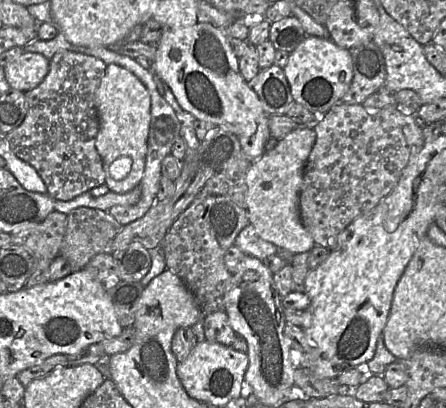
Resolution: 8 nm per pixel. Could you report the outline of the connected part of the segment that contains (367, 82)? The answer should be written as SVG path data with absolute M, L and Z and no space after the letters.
M373 41L354 46L349 51L353 62L353 79L342 102L362 104L367 97L385 86L385 59Z

